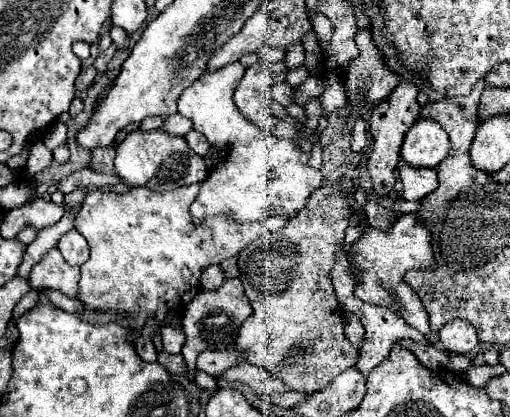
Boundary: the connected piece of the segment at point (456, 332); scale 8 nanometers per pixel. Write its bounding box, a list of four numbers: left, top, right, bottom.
[440,319,478,355]

